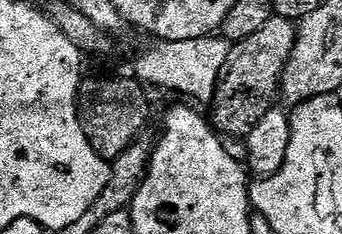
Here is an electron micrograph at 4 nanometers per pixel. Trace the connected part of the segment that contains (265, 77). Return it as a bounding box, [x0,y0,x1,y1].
[210,16,297,139]

